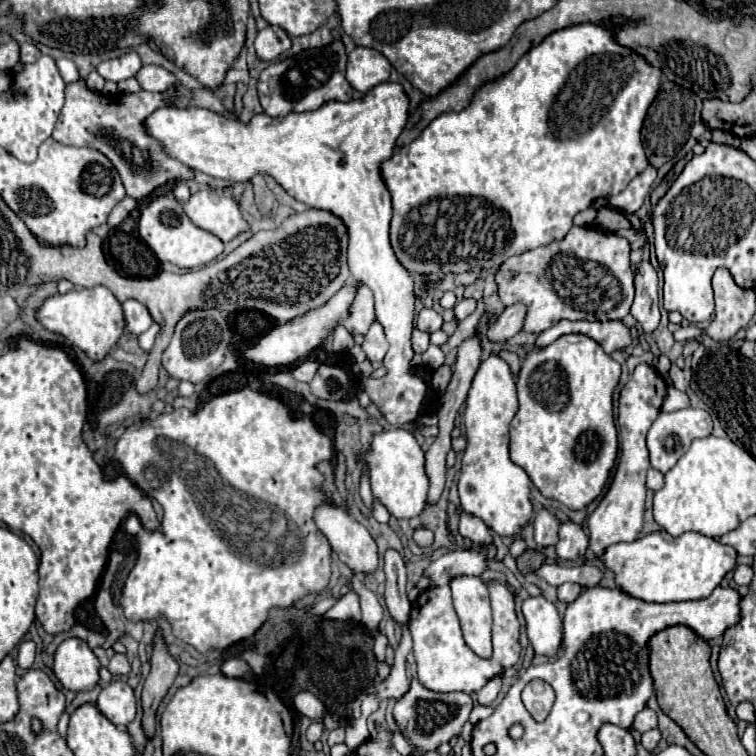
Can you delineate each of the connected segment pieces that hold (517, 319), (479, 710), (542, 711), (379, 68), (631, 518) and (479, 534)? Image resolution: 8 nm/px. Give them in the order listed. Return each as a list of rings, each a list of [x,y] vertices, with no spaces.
[[[517,302],[513,306],[507,306],[503,314],[497,316],[497,320],[487,328],[487,336],[493,342],[505,342],[511,336],[515,336],[519,330],[523,330],[527,306]]]
[[[476,705],[470,714],[469,721],[473,725],[475,725],[477,722],[489,717],[491,714],[493,714],[493,712],[494,712],[494,707],[491,706],[484,707]]]
[[[531,680],[523,690],[523,704],[535,720],[545,720],[555,700],[553,688],[543,680]]]
[[[357,46],[349,54],[347,62],[347,80],[357,92],[367,92],[375,84],[387,82],[391,74],[389,60],[373,48]]]
[[[639,364],[631,374],[629,382],[623,386],[619,396],[619,442],[621,442],[621,458],[611,480],[607,494],[603,496],[601,504],[593,510],[587,520],[589,526],[589,546],[595,556],[617,542],[631,542],[637,540],[643,528],[643,512],[645,512],[645,474],[649,470],[649,450],[645,444],[647,430],[651,428],[653,420],[659,416],[663,398],[667,394],[667,384],[663,376],[651,364]]]
[[[461,512],[461,518],[459,518],[459,534],[463,538],[469,538],[477,544],[489,544],[493,538],[491,538],[491,532],[489,528],[483,524],[483,520],[479,520],[477,516],[471,516],[467,512]]]

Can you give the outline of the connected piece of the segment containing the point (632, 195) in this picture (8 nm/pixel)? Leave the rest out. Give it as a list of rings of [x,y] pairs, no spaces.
[[[647,166],[635,180],[631,180],[631,184],[617,196],[609,196],[609,206],[621,212],[635,212],[641,208],[653,180],[657,176],[657,170]]]

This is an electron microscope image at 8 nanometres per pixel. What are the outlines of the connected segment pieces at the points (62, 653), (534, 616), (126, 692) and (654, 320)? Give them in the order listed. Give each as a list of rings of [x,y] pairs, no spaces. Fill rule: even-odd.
[[[67,638],[55,652],[53,672],[73,692],[93,690],[99,684],[99,660],[81,638]]]
[[[543,596],[529,598],[523,602],[523,616],[535,654],[555,656],[563,644],[563,618],[557,606]]]
[[[113,680],[109,682],[99,698],[97,698],[97,708],[117,726],[125,728],[129,722],[135,718],[135,708],[137,700],[133,694],[133,688],[125,680]]]
[[[641,260],[635,266],[635,300],[631,306],[631,314],[637,318],[645,332],[653,332],[659,324],[657,272],[647,260]]]

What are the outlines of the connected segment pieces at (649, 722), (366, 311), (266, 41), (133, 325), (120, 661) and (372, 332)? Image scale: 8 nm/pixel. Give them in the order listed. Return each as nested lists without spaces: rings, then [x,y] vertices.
[[[643,708],[643,710],[635,716],[633,728],[635,728],[637,732],[641,732],[641,734],[645,734],[647,730],[657,728],[657,714],[655,714],[651,708]]]
[[[357,284],[357,294],[349,306],[349,314],[339,320],[351,334],[365,334],[369,324],[375,320],[373,292],[365,284]]]
[[[267,26],[257,34],[255,50],[261,60],[277,60],[283,52],[291,48],[291,34],[279,26]]]
[[[125,300],[123,302],[123,312],[125,312],[127,332],[129,334],[137,334],[139,336],[153,324],[153,318],[151,318],[149,310],[137,300]]]
[[[115,654],[111,660],[109,660],[109,672],[113,676],[123,676],[123,674],[129,674],[131,672],[131,664],[127,660],[125,654]]]
[[[375,320],[369,328],[369,332],[365,334],[365,342],[363,342],[363,350],[367,354],[367,358],[371,362],[381,362],[385,358],[385,352],[389,348],[389,342],[385,338],[385,332],[383,332],[383,326]]]

